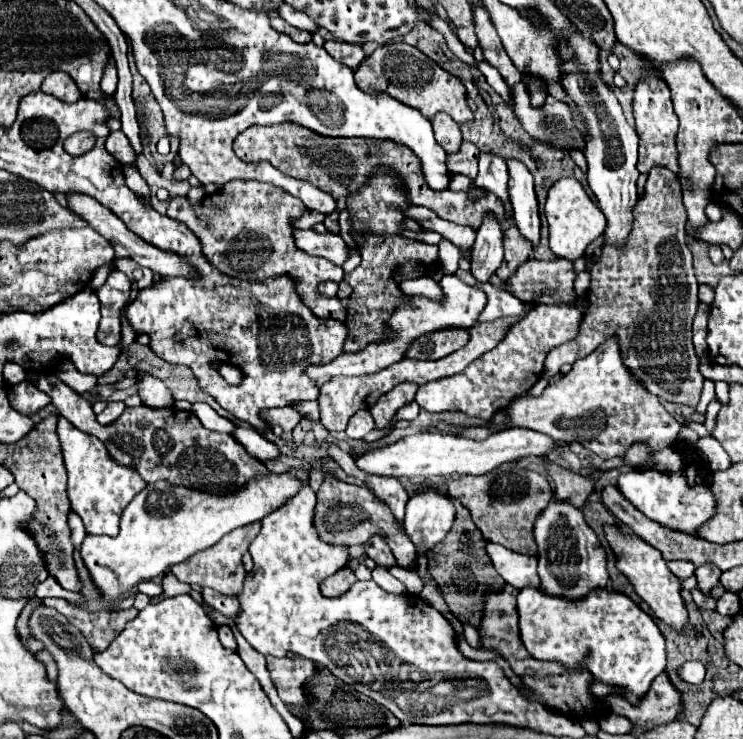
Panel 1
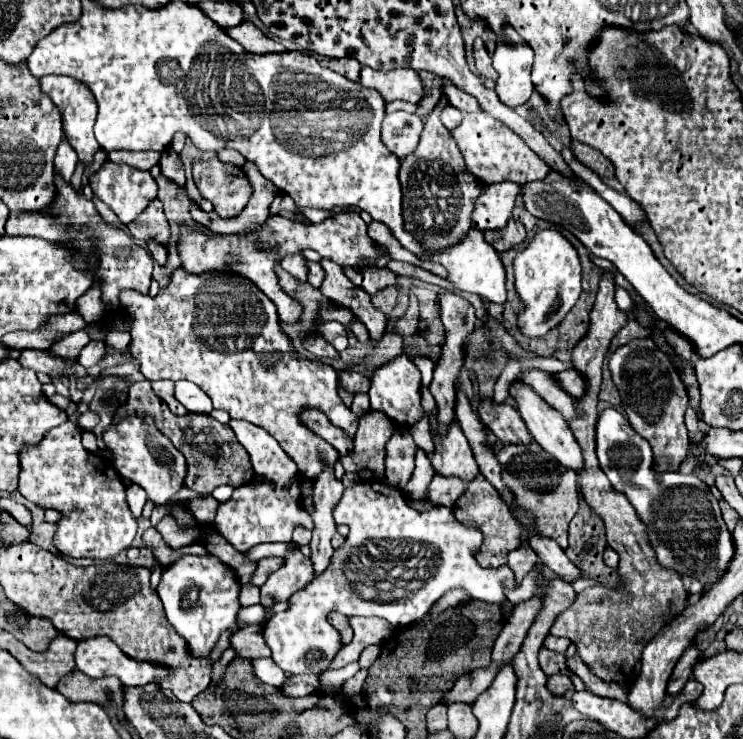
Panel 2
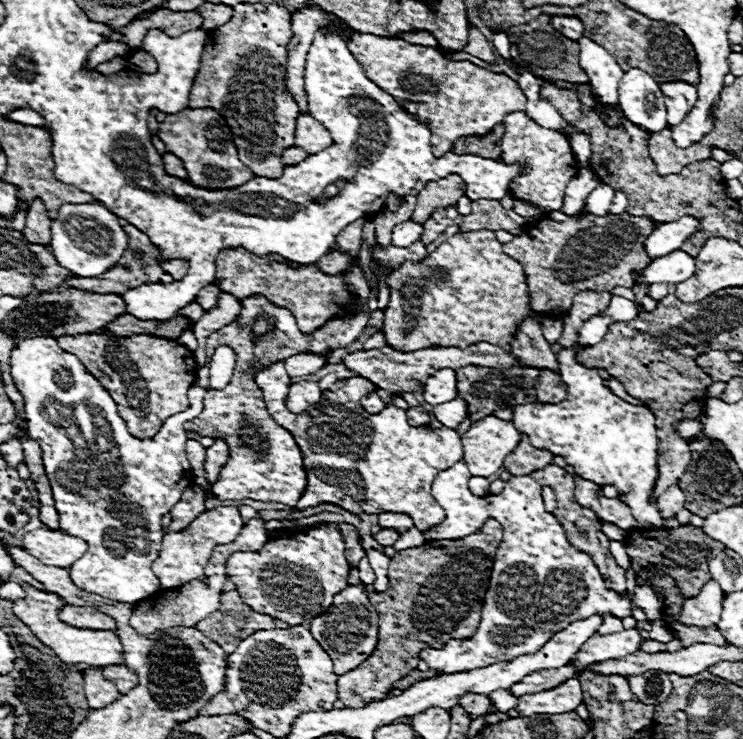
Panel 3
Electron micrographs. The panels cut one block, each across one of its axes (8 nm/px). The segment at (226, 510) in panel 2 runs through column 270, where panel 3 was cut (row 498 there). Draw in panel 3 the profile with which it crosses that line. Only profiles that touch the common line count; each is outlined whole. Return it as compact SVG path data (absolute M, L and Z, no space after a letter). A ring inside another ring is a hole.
M462 460L436 476L436 480L432 484L432 496L446 510L446 520L436 524L434 528L426 530L424 532L426 540L466 538L466 536L478 532L488 518L494 518L502 524L504 538L502 538L502 544L500 544L500 548L496 552L496 558L494 558L494 570L490 574L490 586L488 586L486 596L484 596L482 616L480 616L480 624L478 624L476 632L470 638L464 638L464 640L450 640L440 650L424 648L420 652L420 658L432 670L442 672L442 674L468 672L468 670L474 670L474 668L486 668L486 666L496 664L496 662L508 662L508 660L512 660L516 656L522 656L522 654L534 654L536 650L540 650L540 646L544 646L544 642L548 642L548 638L552 638L552 634L564 630L564 626L568 626L570 622L590 618L592 614L614 614L618 618L626 618L626 616L632 614L632 608L638 606L646 612L646 616L650 620L660 618L662 604L656 600L656 596L650 588L636 586L632 598L630 596L622 598L620 594L616 594L616 592L612 592L604 586L604 578L600 576L600 572L592 564L590 556L584 554L584 552L578 552L572 544L568 544L568 540L566 540L560 524L556 522L554 514L548 514L544 510L542 494L540 494L540 488L538 488L536 480L532 480L530 476L512 476L504 484L504 490L500 494L494 494L494 496L488 494L480 497L470 492L470 488L468 488L470 478L472 478L472 474L468 472L468 464L462 462ZM510 568L520 570L522 576L516 578L518 584L514 584L514 570L510 570ZM502 574L512 574L512 586L516 586L516 588L510 588L510 590L514 590L514 592L502 592Z

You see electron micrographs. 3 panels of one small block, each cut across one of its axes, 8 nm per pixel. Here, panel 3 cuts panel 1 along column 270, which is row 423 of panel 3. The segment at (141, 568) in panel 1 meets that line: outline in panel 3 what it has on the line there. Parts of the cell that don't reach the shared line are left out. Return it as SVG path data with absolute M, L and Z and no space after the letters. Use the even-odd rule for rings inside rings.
M486 416L462 434L464 462L472 476L490 476L500 470L504 458L518 446L520 432L510 420Z

